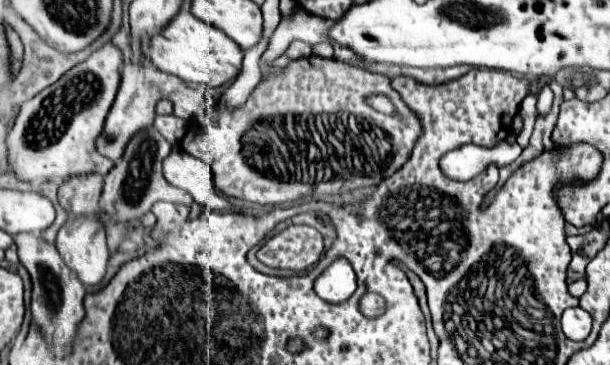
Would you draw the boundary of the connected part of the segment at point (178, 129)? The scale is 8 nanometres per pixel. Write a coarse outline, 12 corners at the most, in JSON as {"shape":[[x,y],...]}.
{"shape":[[157,116],[155,128],[173,146],[185,134],[185,120]]}

